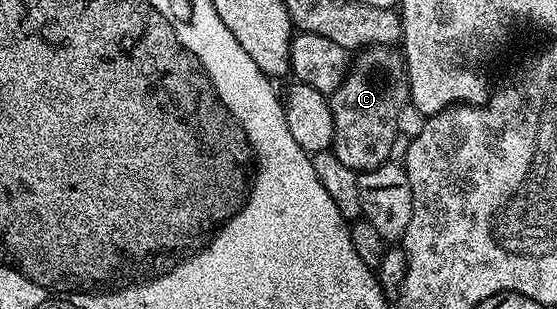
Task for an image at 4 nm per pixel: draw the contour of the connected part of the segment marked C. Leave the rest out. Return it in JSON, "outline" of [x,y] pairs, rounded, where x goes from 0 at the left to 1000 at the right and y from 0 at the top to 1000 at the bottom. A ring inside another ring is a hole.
{"outline":[[[695,142],[650,152],[628,204],[619,262],[594,301],[594,333],[601,395],[594,485],[601,511],[645,563],[693,528],[716,430],[713,385],[734,337],[734,243],[727,223],[725,178]]]}

